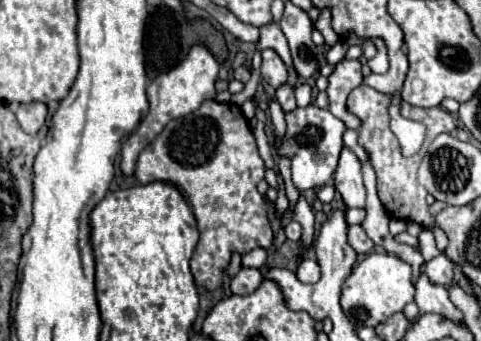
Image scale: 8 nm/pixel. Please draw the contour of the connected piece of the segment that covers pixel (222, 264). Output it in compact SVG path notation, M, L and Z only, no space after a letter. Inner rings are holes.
M207 100L201 104L199 110L183 118L171 120L163 128L163 132L139 154L135 178L141 184L169 182L181 188L181 192L189 200L201 234L195 254L191 258L191 274L195 278L195 284L203 286L209 292L223 286L223 270L227 268L235 252L243 256L255 248L267 250L273 244L273 230L267 214L267 202L257 190L257 184L265 178L265 166L257 152L253 132L249 130L245 116L235 104L221 104L215 100Z

